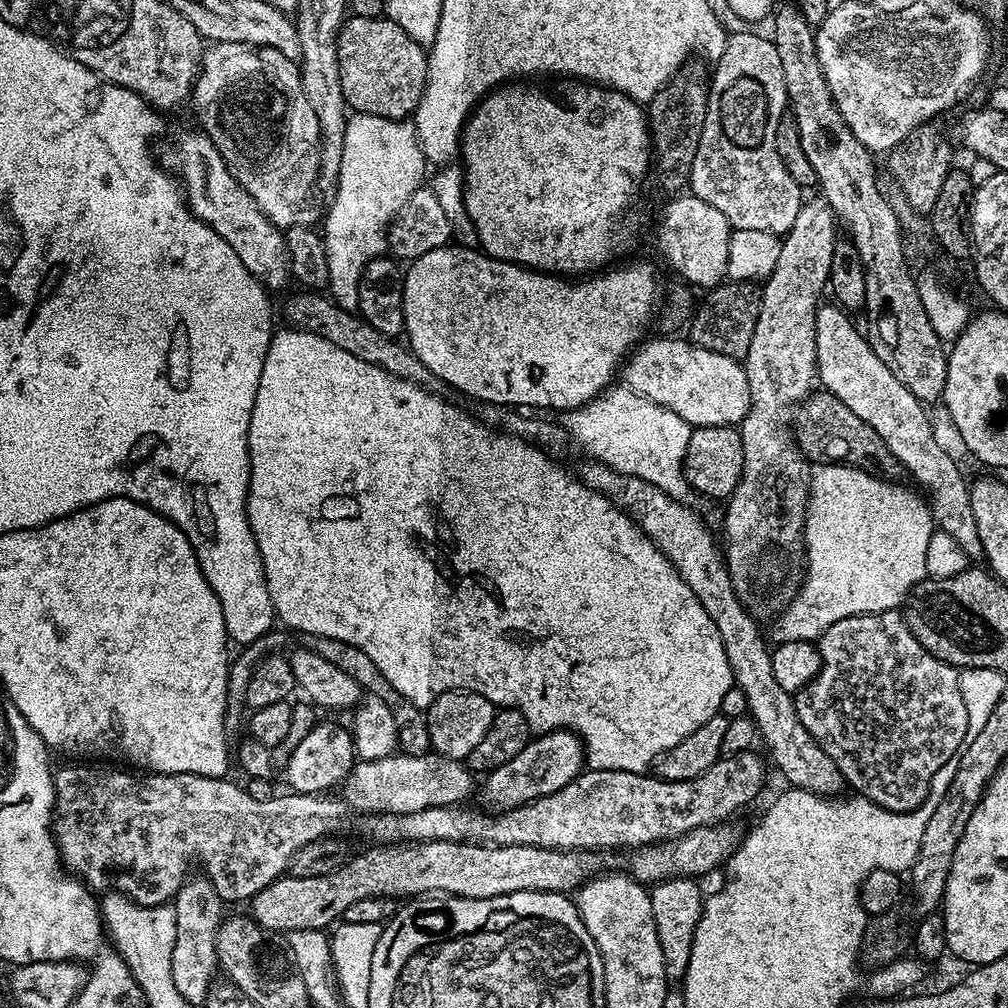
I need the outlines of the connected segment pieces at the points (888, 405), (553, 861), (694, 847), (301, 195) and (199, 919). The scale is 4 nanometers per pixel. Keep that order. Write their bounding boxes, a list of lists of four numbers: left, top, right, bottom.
[[816,302,984,558],[250,840,623,934],[627,822,742,886],[190,42,322,230],[172,874,222,1006]]

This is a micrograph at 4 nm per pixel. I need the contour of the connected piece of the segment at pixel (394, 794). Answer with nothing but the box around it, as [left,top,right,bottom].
[342,750,473,814]

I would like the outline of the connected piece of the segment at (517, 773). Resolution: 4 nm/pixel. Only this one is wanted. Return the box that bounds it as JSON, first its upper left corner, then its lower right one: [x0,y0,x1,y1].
[484,732,585,809]

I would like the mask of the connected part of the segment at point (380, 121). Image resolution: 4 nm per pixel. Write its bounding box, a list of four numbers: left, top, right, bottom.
[321,113,428,309]

